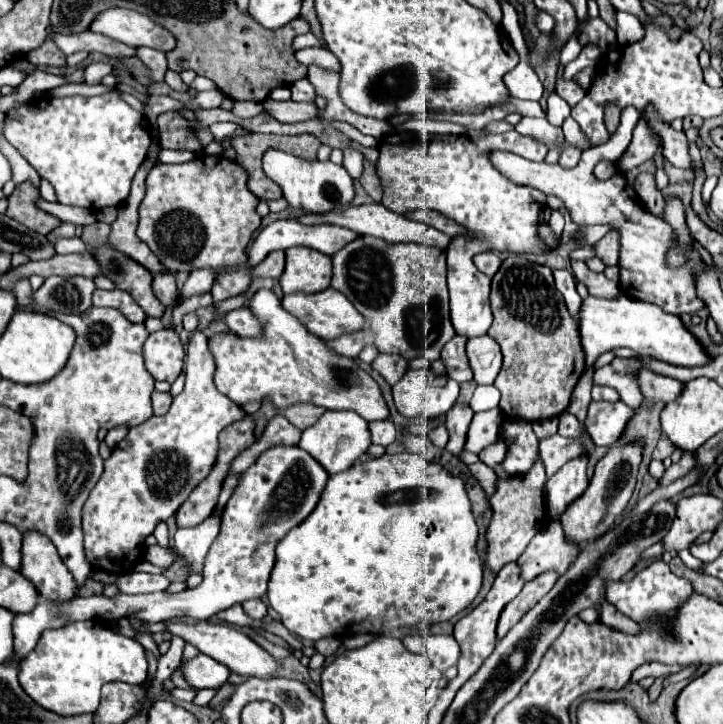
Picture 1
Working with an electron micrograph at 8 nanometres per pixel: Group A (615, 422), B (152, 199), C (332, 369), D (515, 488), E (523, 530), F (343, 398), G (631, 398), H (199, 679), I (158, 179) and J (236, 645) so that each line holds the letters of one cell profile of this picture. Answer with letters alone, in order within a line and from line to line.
A
B I
C F
D E
G
H
J

